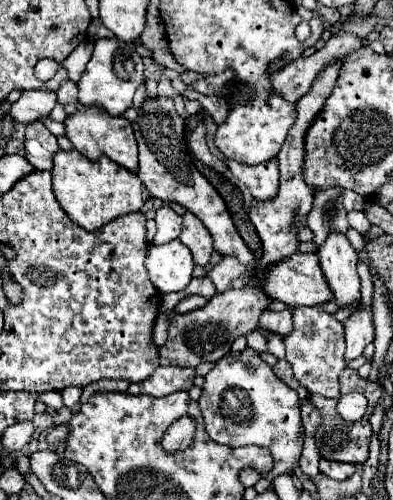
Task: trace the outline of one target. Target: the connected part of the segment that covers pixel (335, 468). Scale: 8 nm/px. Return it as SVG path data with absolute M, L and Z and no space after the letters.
M321 460L321 472L333 480L345 480L355 474L355 464L343 464L343 462L329 462Z

